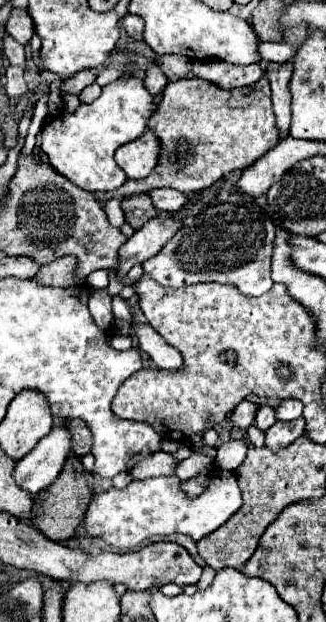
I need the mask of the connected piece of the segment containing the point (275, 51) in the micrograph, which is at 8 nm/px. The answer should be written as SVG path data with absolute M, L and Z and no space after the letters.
M260 42L258 48L260 48L262 60L278 62L278 64L290 62L298 50L298 46L294 46L294 44L264 44L264 42Z

